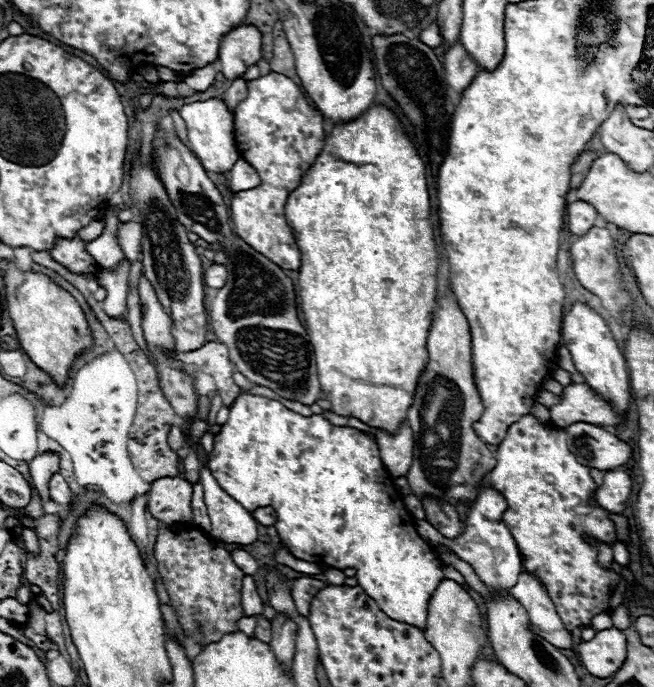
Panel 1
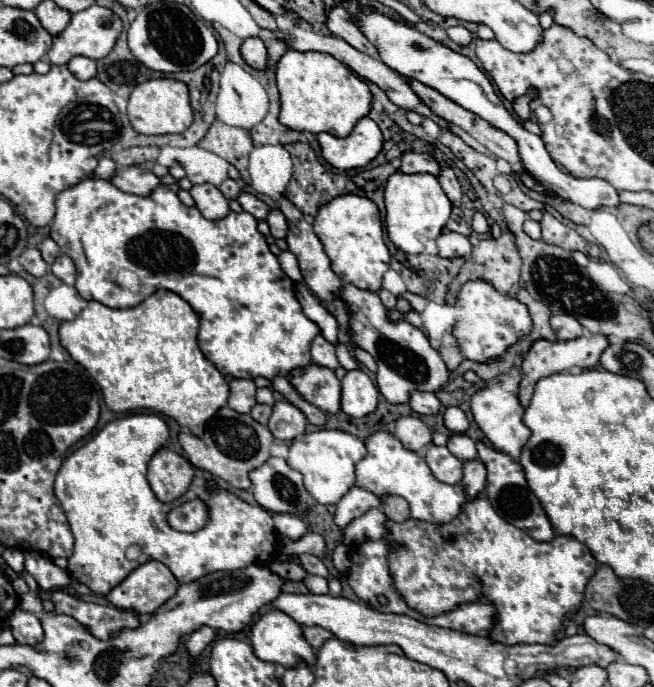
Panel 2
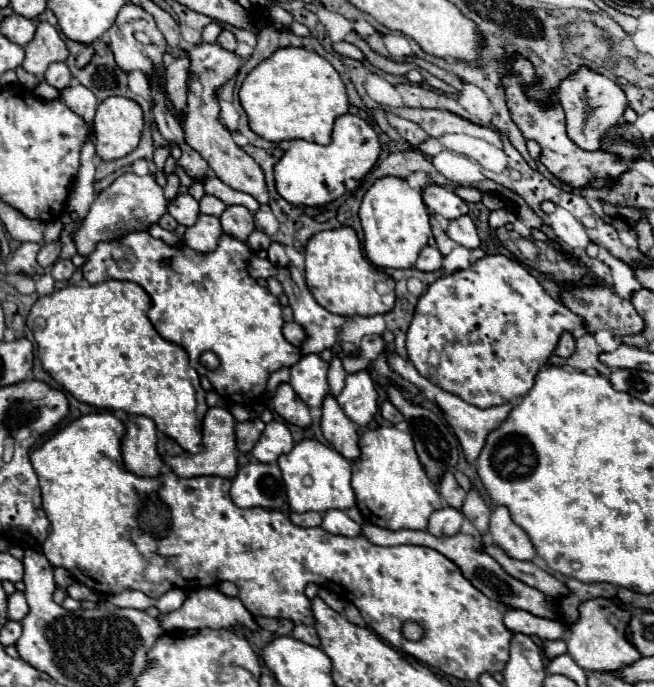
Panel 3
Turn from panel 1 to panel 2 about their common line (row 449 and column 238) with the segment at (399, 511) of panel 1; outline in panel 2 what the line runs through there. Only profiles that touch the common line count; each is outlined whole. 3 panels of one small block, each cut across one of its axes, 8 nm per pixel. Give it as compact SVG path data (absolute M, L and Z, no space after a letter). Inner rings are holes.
M90 174L58 194L50 238L74 260L78 268L76 290L84 300L96 300L110 308L132 308L152 294L152 290L160 288L182 296L200 314L198 344L222 374L232 374L234 378L262 376L270 380L278 374L288 376L290 370L310 362L310 342L320 334L320 328L302 312L294 294L294 282L280 268L278 258L256 228L256 218L248 212L230 212L222 220L208 220L198 208L184 206L178 194L162 184L148 196L134 196ZM120 268L128 268L140 276L140 294L130 294L122 286L116 286Z

